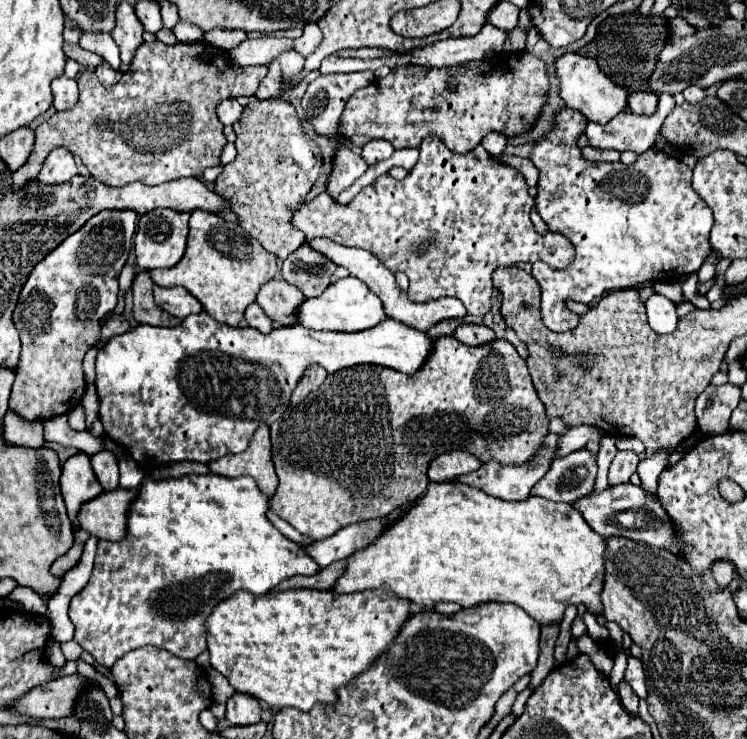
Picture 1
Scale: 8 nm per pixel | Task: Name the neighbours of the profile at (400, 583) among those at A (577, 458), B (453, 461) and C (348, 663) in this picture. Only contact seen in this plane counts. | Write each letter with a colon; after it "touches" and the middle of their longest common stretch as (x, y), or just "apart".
A: touches (551, 500)
B: touches (440, 481)
C: touches (373, 588)

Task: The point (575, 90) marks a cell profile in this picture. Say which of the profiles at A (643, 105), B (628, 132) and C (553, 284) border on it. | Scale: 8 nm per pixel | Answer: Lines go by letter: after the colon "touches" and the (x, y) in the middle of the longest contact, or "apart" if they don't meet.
A: touches (627, 102)
B: touches (610, 120)
C: touches (579, 112)

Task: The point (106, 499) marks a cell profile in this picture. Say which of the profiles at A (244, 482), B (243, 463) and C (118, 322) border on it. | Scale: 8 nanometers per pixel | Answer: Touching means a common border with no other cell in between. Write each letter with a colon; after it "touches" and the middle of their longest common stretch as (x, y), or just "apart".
A: touches (126, 522)
B: apart
C: apart

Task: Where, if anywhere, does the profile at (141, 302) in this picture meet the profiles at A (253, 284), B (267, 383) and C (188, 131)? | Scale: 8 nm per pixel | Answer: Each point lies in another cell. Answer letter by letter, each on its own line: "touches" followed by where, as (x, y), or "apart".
A: touches (151, 277)
B: touches (160, 326)
C: apart

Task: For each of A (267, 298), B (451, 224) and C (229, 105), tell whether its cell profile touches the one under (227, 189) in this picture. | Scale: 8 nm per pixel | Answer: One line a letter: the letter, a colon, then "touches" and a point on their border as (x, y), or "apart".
A: apart
B: touches (294, 224)
C: touches (239, 117)

